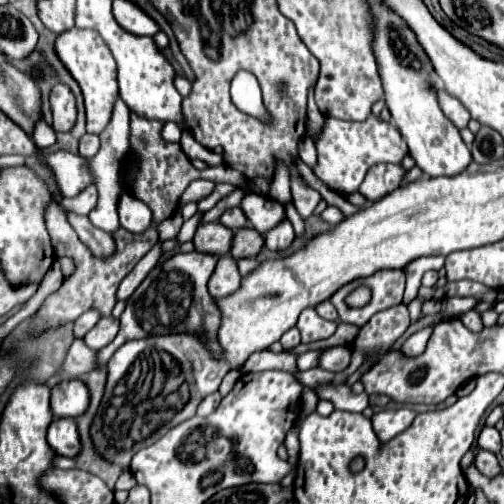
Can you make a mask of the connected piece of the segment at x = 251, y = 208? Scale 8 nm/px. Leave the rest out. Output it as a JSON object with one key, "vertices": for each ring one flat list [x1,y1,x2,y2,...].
{"vertices":[[246,192,240,208,244,210,252,228,258,230,260,234,266,234,286,218,284,206,280,202,256,192]]}

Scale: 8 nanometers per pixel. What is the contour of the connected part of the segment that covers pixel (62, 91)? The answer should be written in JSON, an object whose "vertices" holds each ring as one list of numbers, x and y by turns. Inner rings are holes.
{"vertices":[[56,84,50,92,52,124,56,132,70,132,76,122,76,98,66,84]]}

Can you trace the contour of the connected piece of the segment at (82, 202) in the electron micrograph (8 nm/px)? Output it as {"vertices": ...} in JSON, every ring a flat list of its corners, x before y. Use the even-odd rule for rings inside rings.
{"vertices":[[88,186,88,188,84,188,80,194,76,194,74,198,62,198,60,204,62,204,62,208,64,208,66,212,86,216,86,214,96,206,96,188]]}

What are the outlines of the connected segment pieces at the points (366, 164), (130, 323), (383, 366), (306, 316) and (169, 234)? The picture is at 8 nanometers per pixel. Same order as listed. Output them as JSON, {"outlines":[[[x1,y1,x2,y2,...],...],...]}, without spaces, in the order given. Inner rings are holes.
{"outlines":[[[370,116,366,122,344,122,336,118,326,118,316,148,318,164,314,166,314,174,338,194,356,192,370,166,382,162,400,164,402,158,408,154,408,146,402,140,400,132,376,116]],[[176,252,168,262,154,266,146,276,146,280,126,300,126,310,120,316,120,330,116,338,106,348,96,352,96,368,106,366,110,356,128,340,164,336,164,334,184,334,184,332,202,338,210,354,214,354,214,358,222,358,224,350,216,338,222,314,218,310,216,300,208,294,208,280,214,272,216,262,218,256,214,254]],[[439,322,432,330,424,354,406,358,394,354,388,360,374,362,362,376,366,394,384,394,402,404,438,404,454,394,466,380,484,374,484,350,476,350,476,334,462,322]],[[306,308,306,310,300,314,296,326,298,326,298,330,302,330,302,334,304,334,304,340,302,340,302,342,314,342,314,340,328,338,328,336,332,336,334,330,336,330,336,324,320,318,314,308]],[[174,214,174,216,158,222,156,230,158,230,160,240,172,240,172,238,176,238,176,234,180,232,180,226,182,226,182,216,180,214]]]}

